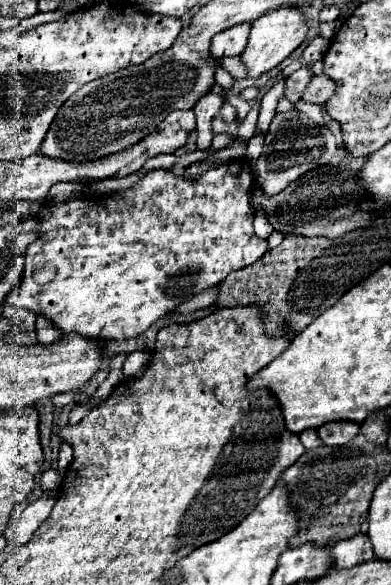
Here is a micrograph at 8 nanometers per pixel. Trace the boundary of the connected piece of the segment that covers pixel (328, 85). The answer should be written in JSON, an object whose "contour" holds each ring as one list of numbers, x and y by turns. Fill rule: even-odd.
{"contour":[[316,75,316,77,310,81,308,89,304,91,302,101,306,101,306,103,318,103,318,105,324,105,324,103,332,97,332,93,334,93,334,91,336,91,336,83,334,83,330,77]]}

